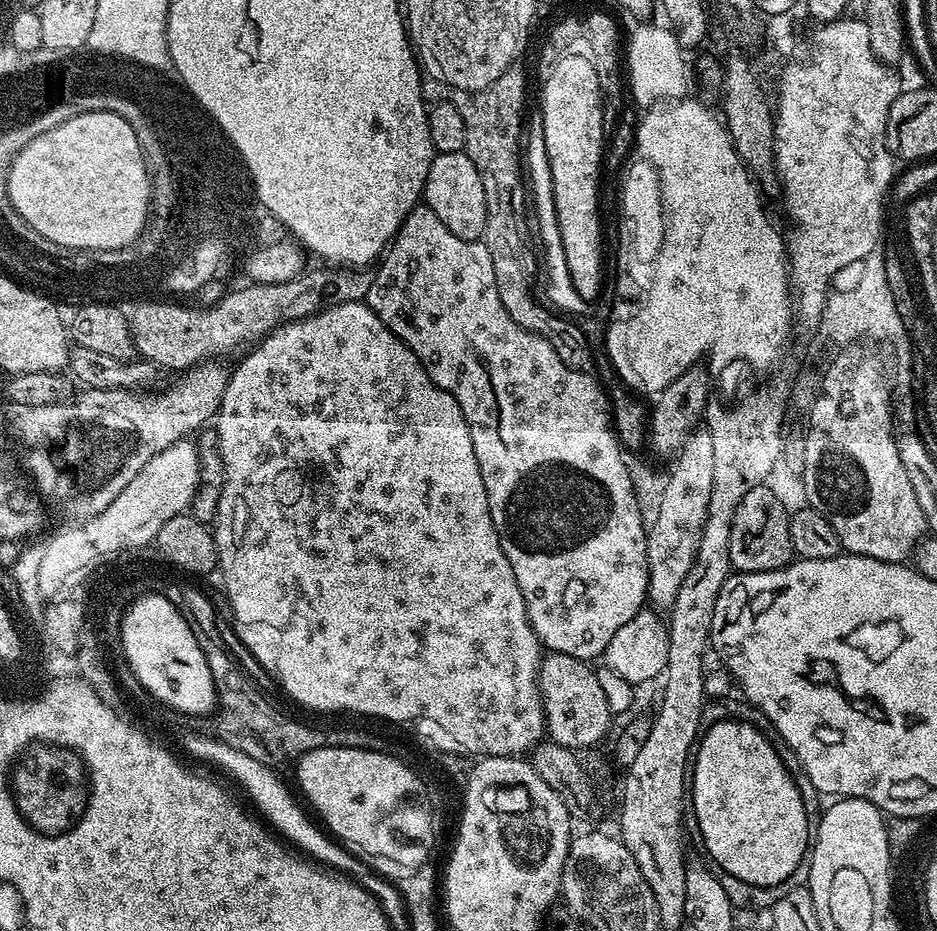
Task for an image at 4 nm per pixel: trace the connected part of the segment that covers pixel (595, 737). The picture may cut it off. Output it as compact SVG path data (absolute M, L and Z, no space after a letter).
M561 652L547 653L541 659L539 690L544 702L545 731L551 743L580 752L607 736L614 713L599 685L595 669L587 661Z

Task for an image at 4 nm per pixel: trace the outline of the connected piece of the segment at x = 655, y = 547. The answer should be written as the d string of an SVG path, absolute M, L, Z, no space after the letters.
M697 427L687 437L676 458L670 468L674 478L666 490L658 526L654 536L647 542L648 600L653 607L662 610L671 609L679 587L693 568L698 542L705 526L714 482L714 445L707 427Z

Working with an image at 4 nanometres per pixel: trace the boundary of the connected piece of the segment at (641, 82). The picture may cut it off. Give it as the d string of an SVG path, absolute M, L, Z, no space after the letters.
M640 22L632 32L632 37L626 40L626 84L632 87L632 96L641 104L641 109L647 110L665 102L682 100L689 95L688 92L688 64L684 61L685 49L678 46L676 36L671 27L659 28L652 22Z

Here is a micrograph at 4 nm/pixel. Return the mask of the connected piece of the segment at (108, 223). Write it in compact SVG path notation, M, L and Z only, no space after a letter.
M78 114L80 120L65 122L64 128L56 128L55 134L44 133L42 139L32 144L31 149L17 152L9 166L8 188L6 199L13 204L14 210L25 219L30 226L35 226L39 234L47 233L51 239L73 245L91 245L99 248L112 248L112 245L132 240L136 236L136 228L140 228L140 220L144 220L144 176L140 164L140 156L136 156L136 139L127 126L122 126L120 120L114 120L110 114Z

